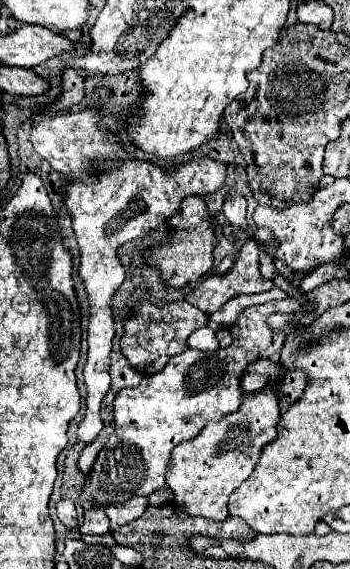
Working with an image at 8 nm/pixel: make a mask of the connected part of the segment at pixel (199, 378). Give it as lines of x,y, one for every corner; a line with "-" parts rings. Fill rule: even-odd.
285,298
247,308
231,326
233,344
229,348
215,352
187,350
173,356
159,374
143,376
139,386
119,390
113,402
115,432
99,452
93,472
83,486
81,506
95,508
103,502
123,502
165,488
171,450
195,438
207,422
237,412
245,394
239,382
245,366
259,360
259,354
273,342
273,330
267,318
271,314
293,314
297,312
295,306
301,304
295,298

